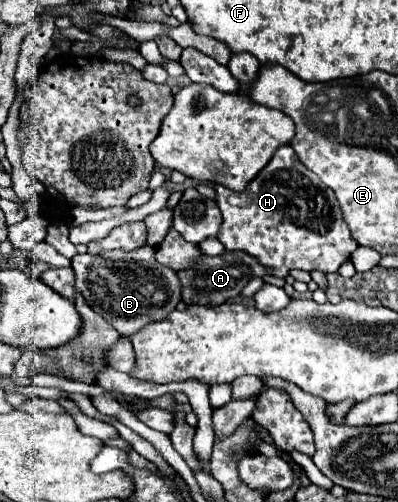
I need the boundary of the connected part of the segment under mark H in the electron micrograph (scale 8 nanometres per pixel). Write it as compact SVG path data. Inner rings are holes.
M280 146L244 192L238 194L222 184L214 184L214 190L224 218L218 240L226 250L244 250L256 256L272 268L274 276L284 278L292 268L338 272L340 264L348 262L358 248L342 220L334 192L296 158L292 146ZM232 198L240 198L244 206L234 204Z

